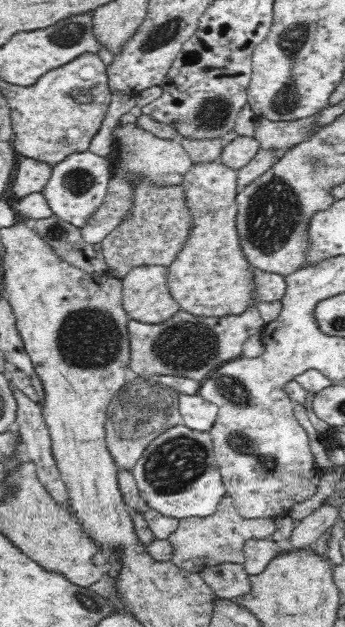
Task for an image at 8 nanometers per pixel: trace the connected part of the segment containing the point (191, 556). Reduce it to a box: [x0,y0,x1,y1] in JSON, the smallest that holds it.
[167,498,279,573]

